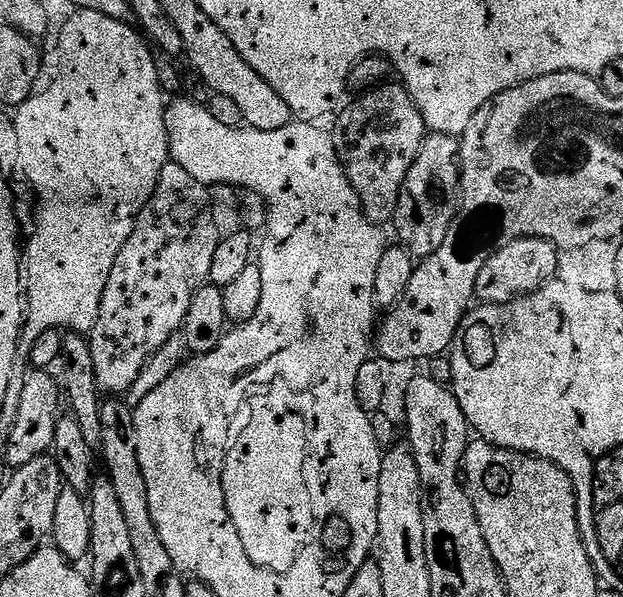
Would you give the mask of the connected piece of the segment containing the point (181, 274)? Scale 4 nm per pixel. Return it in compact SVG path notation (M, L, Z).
M169 161L158 177L154 193L136 218L136 228L130 233L122 253L118 253L114 269L110 269L110 281L106 281L106 293L102 293L100 315L90 329L94 369L99 386L105 392L131 392L148 361L164 350L170 337L181 334L196 291L212 277L214 253L218 253L222 238L216 218L218 215L212 208L209 188L199 183L182 165Z

